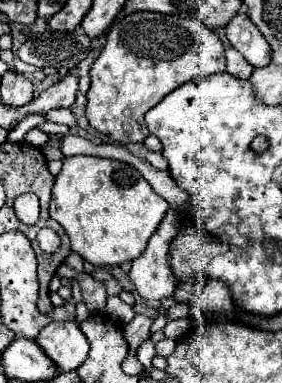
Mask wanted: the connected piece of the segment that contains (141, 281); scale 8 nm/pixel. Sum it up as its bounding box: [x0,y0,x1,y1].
[128,210,180,302]

